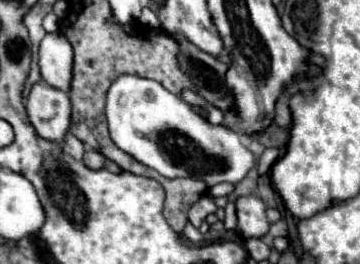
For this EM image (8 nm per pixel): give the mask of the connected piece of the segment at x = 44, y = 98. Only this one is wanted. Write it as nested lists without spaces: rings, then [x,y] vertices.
[[[47,83],[33,85],[27,103],[27,115],[43,139],[61,145],[71,125],[71,101],[69,95],[47,87]]]

